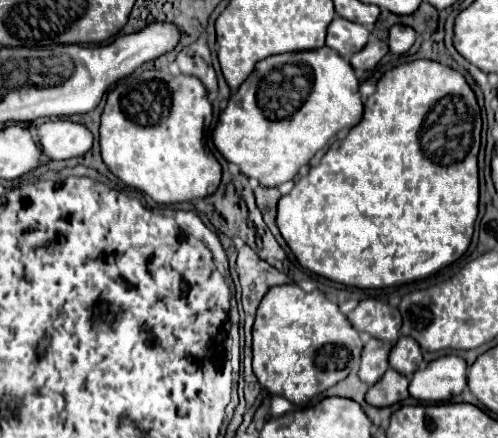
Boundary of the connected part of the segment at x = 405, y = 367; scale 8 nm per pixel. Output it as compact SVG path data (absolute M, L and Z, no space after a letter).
M402 336L390 350L390 366L396 372L408 376L414 370L418 370L420 364L422 364L422 350L420 350L420 346L416 344L416 340Z

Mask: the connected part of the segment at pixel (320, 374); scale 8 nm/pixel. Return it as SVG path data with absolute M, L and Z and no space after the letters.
M284 284L270 288L268 296L264 296L256 312L252 336L254 336L252 368L258 382L268 392L284 396L294 404L306 404L314 396L322 394L330 386L344 380L352 372L352 368L360 364L360 352L362 352L360 336L348 322L348 318L338 310L338 304L330 302L320 290L304 292L298 284Z

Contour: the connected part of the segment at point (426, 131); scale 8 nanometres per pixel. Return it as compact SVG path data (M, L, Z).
M414 60L414 62L408 62L408 64L400 64L400 66L396 66L396 68L392 68L392 70L388 70L388 72L386 72L386 74L384 74L384 76L382 76L382 78L380 78L380 80L378 80L378 84L376 84L376 92L374 92L374 94L372 94L372 96L368 96L368 100L366 100L366 102L364 102L364 116L362 116L362 120L360 120L360 124L356 124L356 126L354 126L354 128L352 128L352 130L350 130L350 132L348 132L348 134L346 134L346 138L342 138L342 140L336 140L336 142L334 142L334 144L332 144L332 146L330 146L330 148L328 148L328 151L326 151L326 152L322 152L322 153L321 153L321 148L320 148L320 150L318 150L318 152L316 152L316 154L314 154L314 156L312 156L312 158L310 158L310 162L308 162L308 164L304 164L304 166L300 166L300 168L298 168L298 174L296 174L296 176L294 176L294 180L288 180L288 182L284 182L284 184L280 184L280 186L283 186L283 185L285 185L285 184L288 184L288 185L291 185L291 190L290 190L290 191L289 191L289 193L288 193L288 194L286 194L286 195L284 195L284 196L282 196L282 195L281 195L281 197L280 197L280 202L278 202L278 218L276 218L276 224L278 224L278 228L280 228L280 232L282 232L282 238L284 238L284 240L286 240L286 244L288 244L288 246L290 246L290 250L292 250L292 254L294 254L294 256L296 256L296 260L298 260L298 262L300 262L300 264L302 264L302 266L304 266L304 268L308 268L308 270L310 270L310 272L314 272L314 274L318 274L318 276L324 276L324 278L328 278L328 280L334 280L334 282L340 282L340 284L346 284L346 286L354 286L354 288L388 288L388 286L400 286L400 284L408 284L408 282L414 282L414 280L422 280L422 278L428 278L428 276L430 276L430 274L434 274L434 272L438 272L438 270L442 270L442 268L446 268L446 266L448 266L448 264L452 264L452 262L456 262L456 260L458 260L458 258L460 258L460 256L462 256L462 254L464 254L464 252L466 252L466 250L468 250L468 246L470 246L470 240L472 240L472 234L474 234L474 222L476 222L476 216L478 216L478 150L480 150L480 130L482 130L482 118L480 118L480 108L478 108L478 102L476 102L476 96L474 96L474 92L472 92L472 88L470 88L470 86L468 86L468 82L466 82L466 80L464 80L464 76L462 76L462 74L460 74L460 72L454 72L454 70L450 70L450 68L448 68L448 66L442 66L442 64L438 64L438 62L432 62L432 60Z

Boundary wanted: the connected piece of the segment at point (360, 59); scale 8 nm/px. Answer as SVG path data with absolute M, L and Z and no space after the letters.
M370 40L360 52L350 58L350 66L354 70L372 70L384 54L388 54L388 44L382 40Z

